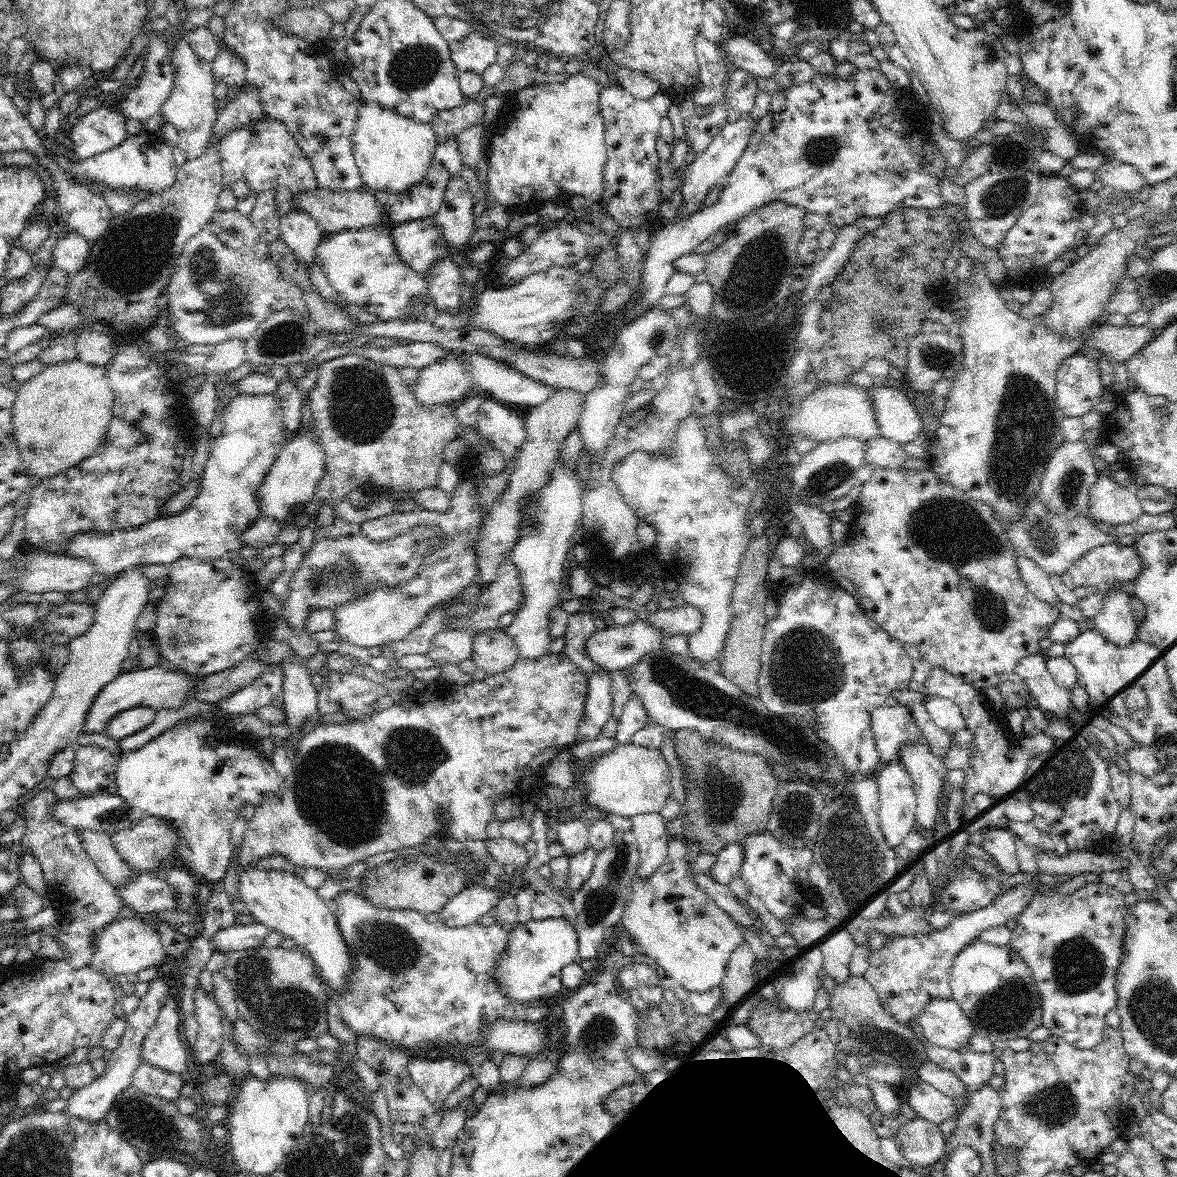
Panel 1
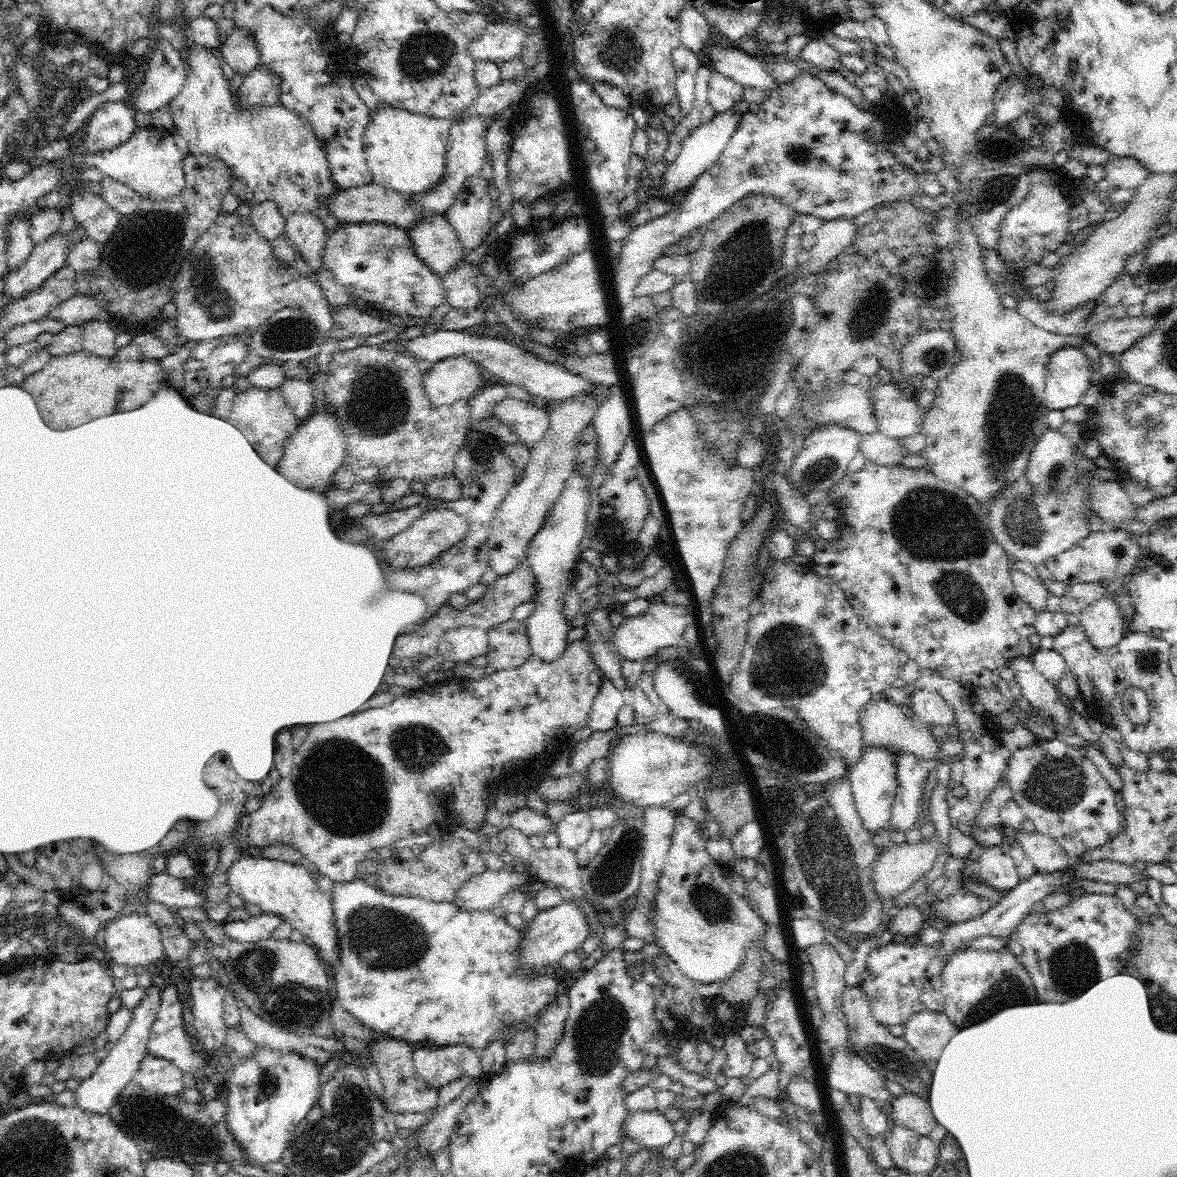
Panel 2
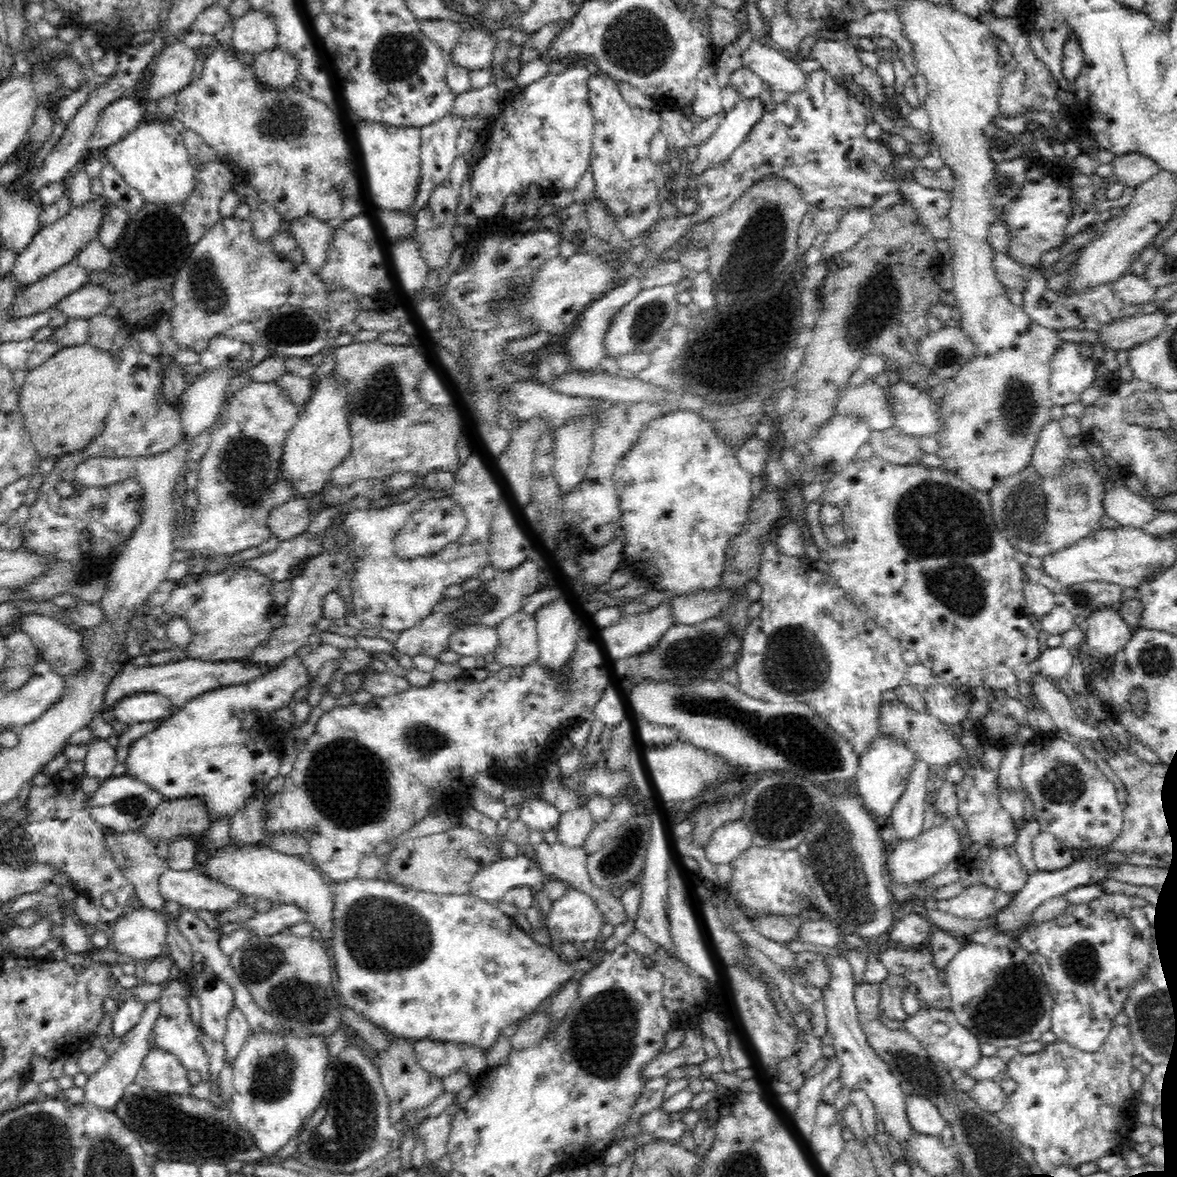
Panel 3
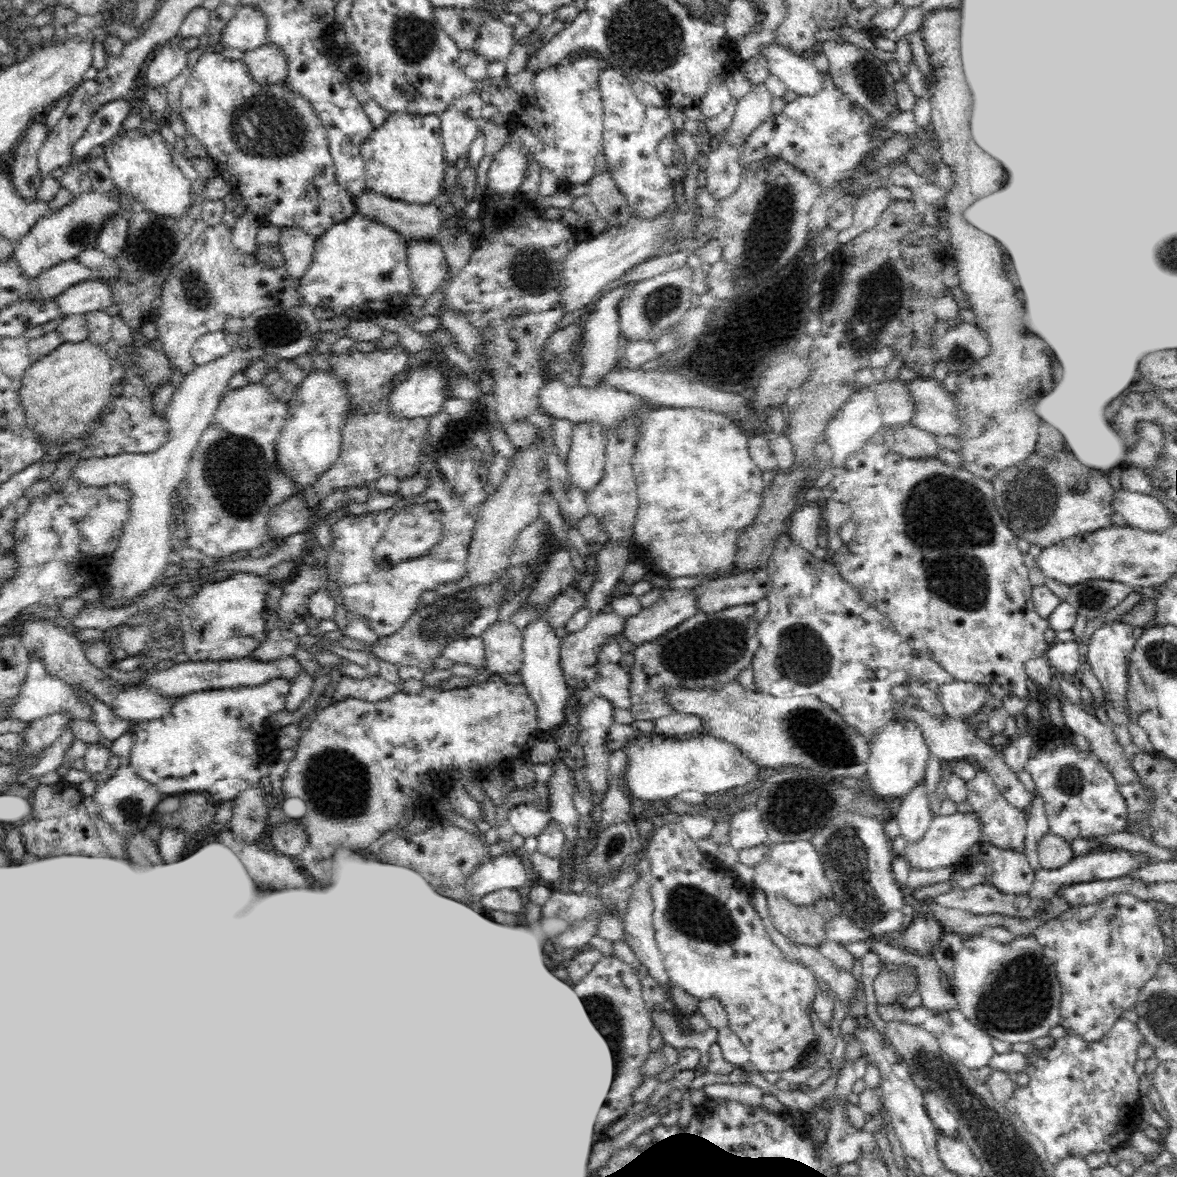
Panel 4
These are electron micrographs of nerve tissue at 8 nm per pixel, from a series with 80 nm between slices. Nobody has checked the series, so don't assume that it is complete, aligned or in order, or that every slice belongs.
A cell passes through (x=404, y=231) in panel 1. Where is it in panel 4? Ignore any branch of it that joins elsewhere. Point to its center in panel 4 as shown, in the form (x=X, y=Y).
(x=427, y=259)

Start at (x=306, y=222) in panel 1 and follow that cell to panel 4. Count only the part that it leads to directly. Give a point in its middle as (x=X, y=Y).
(x=297, y=246)

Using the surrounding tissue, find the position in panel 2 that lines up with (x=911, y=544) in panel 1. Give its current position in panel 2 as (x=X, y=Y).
(x=895, y=542)

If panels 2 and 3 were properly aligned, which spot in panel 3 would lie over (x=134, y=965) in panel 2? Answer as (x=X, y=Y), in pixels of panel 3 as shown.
(x=137, y=964)

